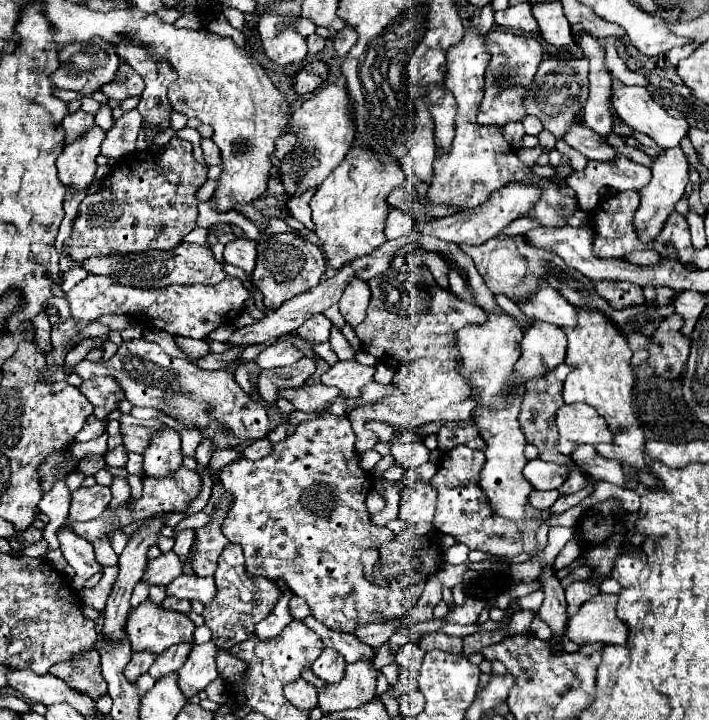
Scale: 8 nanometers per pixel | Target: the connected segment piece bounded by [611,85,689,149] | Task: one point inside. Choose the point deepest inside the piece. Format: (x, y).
(633, 105)

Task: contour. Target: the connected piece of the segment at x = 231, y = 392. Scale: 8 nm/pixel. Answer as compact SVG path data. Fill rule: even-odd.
M145 339L121 341L111 359L99 363L81 361L73 367L73 373L83 379L97 375L115 377L121 389L125 389L127 401L131 401L135 407L153 407L167 411L185 425L199 425L203 435L217 443L217 449L237 447L247 439L261 439L271 431L265 407L255 403L247 393L241 393L233 373L205 371L187 359L169 357L159 345Z

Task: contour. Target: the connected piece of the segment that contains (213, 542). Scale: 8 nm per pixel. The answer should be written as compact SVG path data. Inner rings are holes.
M225 493L213 521L207 527L195 531L197 541L195 541L195 555L193 555L193 571L201 577L207 577L207 575L215 573L217 557L229 545L227 537L221 533L221 523L225 519L229 501L231 501L231 497L229 497L229 493Z

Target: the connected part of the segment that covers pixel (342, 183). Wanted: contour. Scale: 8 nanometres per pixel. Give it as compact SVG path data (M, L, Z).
M351 145L343 165L339 165L311 197L315 233L323 243L323 255L329 267L341 267L355 257L369 255L385 239L385 219L389 213L387 195L405 183L405 171L389 155L367 145Z

